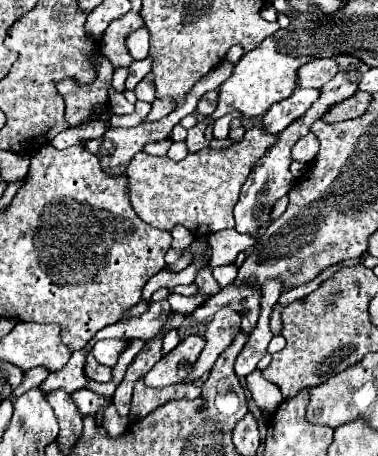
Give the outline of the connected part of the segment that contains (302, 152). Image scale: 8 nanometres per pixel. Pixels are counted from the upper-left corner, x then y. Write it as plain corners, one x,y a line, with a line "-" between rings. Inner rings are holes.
308,133
308,135
304,135
304,139
298,139
298,143
294,145
294,149
292,149
292,159
312,163
312,159
316,157
316,151
318,151
318,149
320,149
320,145
318,145
316,135

